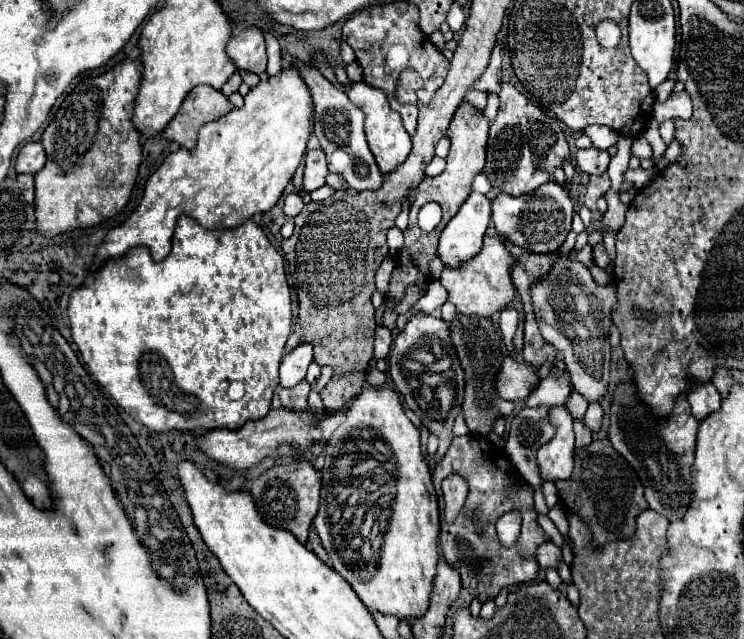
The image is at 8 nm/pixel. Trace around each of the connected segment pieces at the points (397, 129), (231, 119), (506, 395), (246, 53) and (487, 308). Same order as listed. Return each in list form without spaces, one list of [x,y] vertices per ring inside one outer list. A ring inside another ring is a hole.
[[[358,82],[358,84],[352,84],[352,88],[348,90],[348,98],[360,106],[360,110],[364,112],[365,122],[364,130],[366,138],[368,138],[368,146],[376,158],[376,164],[380,168],[382,174],[388,174],[392,170],[396,170],[410,154],[412,150],[412,144],[410,144],[410,136],[408,132],[404,130],[402,126],[402,120],[400,120],[400,114],[394,112],[386,100],[386,94],[380,92],[380,90],[374,90],[372,86],[364,84],[364,82]]]
[[[290,66],[278,76],[272,76],[268,82],[260,82],[248,92],[248,96],[244,96],[242,108],[234,108],[228,116],[200,128],[198,144],[194,150],[180,148],[162,162],[162,166],[148,178],[136,212],[132,212],[128,220],[106,234],[102,246],[96,252],[96,262],[124,258],[134,246],[146,246],[152,260],[164,260],[172,250],[176,220],[184,214],[194,218],[206,230],[216,230],[238,228],[256,212],[268,212],[280,200],[286,184],[292,180],[296,168],[302,162],[310,138],[310,116],[312,96],[296,68]]]
[[[506,358],[504,368],[500,370],[500,380],[496,380],[496,392],[500,392],[500,398],[504,400],[518,402],[526,400],[538,384],[538,368],[514,358]]]
[[[252,26],[232,36],[226,46],[226,54],[238,70],[262,74],[266,70],[266,44],[262,30]]]
[[[486,236],[484,246],[476,258],[472,258],[460,272],[452,272],[452,268],[444,268],[440,282],[448,290],[448,300],[456,306],[458,312],[464,312],[468,316],[492,316],[498,310],[508,308],[516,298],[516,286],[512,282],[512,268],[516,264],[516,258],[508,252],[504,238],[498,236]]]

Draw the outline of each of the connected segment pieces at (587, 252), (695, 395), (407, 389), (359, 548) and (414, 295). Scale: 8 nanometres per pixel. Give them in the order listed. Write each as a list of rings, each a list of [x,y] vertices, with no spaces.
[[[584,246],[584,248],[578,250],[578,252],[574,250],[574,256],[570,256],[570,260],[578,260],[578,262],[582,260],[582,264],[590,268],[590,266],[594,264],[592,248],[590,248],[590,246]]]
[[[700,384],[700,386],[692,386],[688,392],[688,402],[692,406],[692,414],[696,420],[704,420],[708,416],[708,412],[716,412],[720,410],[722,404],[722,396],[718,394],[718,390],[714,388],[714,384]]]
[[[416,314],[396,336],[392,352],[388,356],[388,364],[392,382],[404,396],[406,406],[432,434],[438,436],[438,454],[444,456],[454,438],[452,426],[456,416],[460,414],[464,396],[464,372],[460,368],[460,362],[456,360],[456,350],[452,348],[446,322],[430,314]]]
[[[366,388],[348,408],[346,420],[336,428],[332,434],[332,440],[326,444],[326,464],[322,470],[322,500],[320,500],[320,510],[314,518],[314,528],[322,540],[322,546],[330,554],[332,568],[354,588],[354,592],[360,596],[360,600],[370,608],[386,616],[396,616],[398,620],[410,620],[410,618],[420,618],[430,606],[430,596],[434,588],[434,576],[436,576],[436,564],[440,560],[438,554],[438,538],[440,538],[440,510],[438,510],[438,496],[436,488],[432,484],[432,472],[428,466],[428,460],[422,454],[420,448],[420,432],[418,428],[408,420],[404,414],[404,408],[392,388]]]
[[[410,288],[408,292],[406,292],[406,296],[404,296],[404,300],[402,300],[402,306],[396,306],[396,312],[398,314],[404,314],[410,306],[414,306],[416,304],[416,300],[418,300],[418,290],[416,288]]]

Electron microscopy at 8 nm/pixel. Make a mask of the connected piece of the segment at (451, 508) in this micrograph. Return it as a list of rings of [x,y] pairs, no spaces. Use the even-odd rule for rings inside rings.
[[[450,474],[442,482],[442,492],[444,492],[444,500],[446,500],[444,520],[454,522],[454,518],[464,508],[464,500],[466,500],[466,494],[468,494],[468,484],[460,474]]]

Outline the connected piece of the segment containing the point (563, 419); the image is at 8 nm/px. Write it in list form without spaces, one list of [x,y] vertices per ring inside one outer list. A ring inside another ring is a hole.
[[[564,406],[552,408],[552,424],[556,424],[556,436],[536,452],[540,476],[548,482],[570,480],[574,470],[574,430],[572,416]]]

